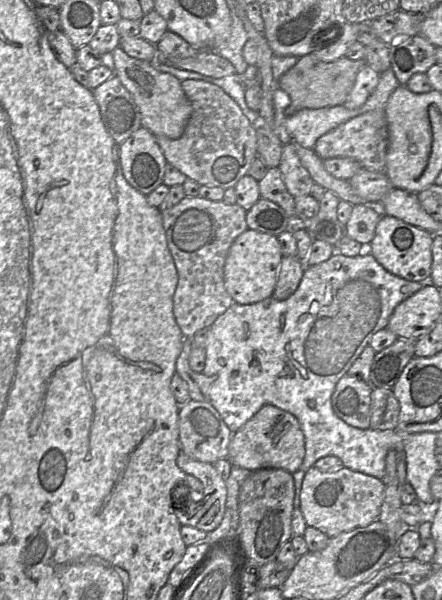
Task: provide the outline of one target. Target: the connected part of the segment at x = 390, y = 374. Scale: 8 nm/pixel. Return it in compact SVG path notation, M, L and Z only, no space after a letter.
M399 338L389 347L377 352L370 371L370 385L373 388L392 388L402 371L415 357L416 340Z

